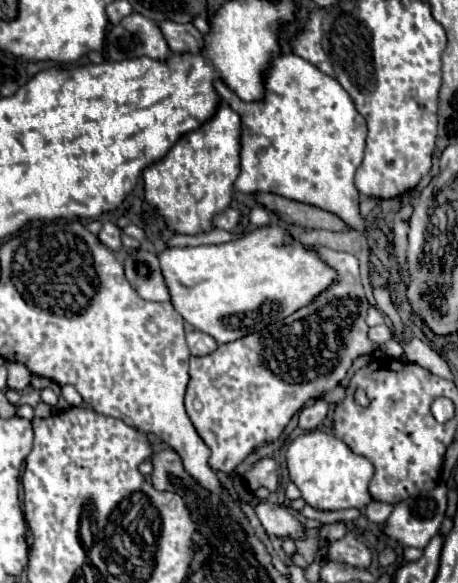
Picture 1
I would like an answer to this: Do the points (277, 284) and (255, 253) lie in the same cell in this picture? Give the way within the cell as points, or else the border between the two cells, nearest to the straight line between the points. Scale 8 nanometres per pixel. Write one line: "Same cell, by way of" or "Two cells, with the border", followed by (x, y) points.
Same cell, by way of (253, 262)

